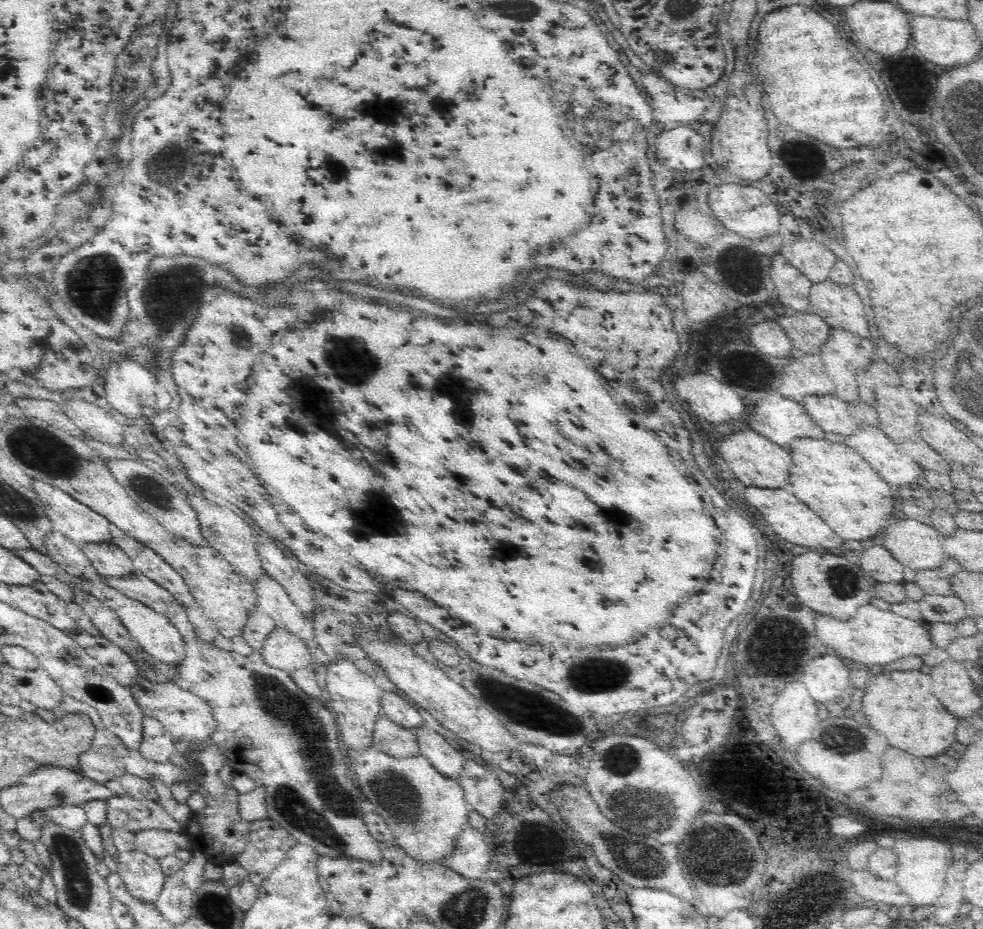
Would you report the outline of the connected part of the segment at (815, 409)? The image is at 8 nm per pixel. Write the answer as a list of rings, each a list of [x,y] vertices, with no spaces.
[[[836,395],[806,396],[802,400],[808,416],[816,420],[824,432],[834,432],[842,436],[850,436],[856,432],[856,420],[850,416],[846,401]]]

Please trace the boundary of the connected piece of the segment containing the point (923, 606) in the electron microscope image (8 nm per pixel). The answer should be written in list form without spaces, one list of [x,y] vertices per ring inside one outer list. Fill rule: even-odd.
[[[926,594],[918,601],[923,622],[926,624],[944,622],[958,623],[967,618],[965,604],[956,595]]]

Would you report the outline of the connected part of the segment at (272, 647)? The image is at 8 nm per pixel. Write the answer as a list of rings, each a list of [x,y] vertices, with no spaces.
[[[277,626],[266,637],[260,652],[270,666],[288,672],[312,662],[311,643],[302,637]]]

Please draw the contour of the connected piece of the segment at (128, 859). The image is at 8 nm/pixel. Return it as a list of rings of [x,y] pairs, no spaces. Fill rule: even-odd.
[[[138,850],[119,852],[117,865],[127,891],[140,900],[154,903],[166,878],[158,859]]]

